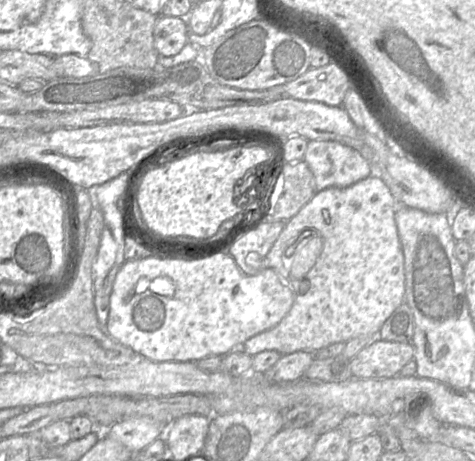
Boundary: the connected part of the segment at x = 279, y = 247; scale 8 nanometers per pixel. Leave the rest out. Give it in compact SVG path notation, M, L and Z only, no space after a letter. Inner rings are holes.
M372 174L369 177L358 181L357 183L346 188L330 187L317 192L312 199L304 205L300 211L285 223L279 237L266 255L266 267L273 268L279 276L285 279L293 292L293 305L288 314L274 327L256 334L246 340L242 347L243 351L250 356L254 356L265 350L276 350L282 355L290 354L296 351L308 351L315 353L317 350L338 342L347 342L352 338L360 336L377 336L385 321L391 314L405 301L405 272L404 272L404 254L398 235L397 225L395 222L395 212L398 203L386 183L379 175ZM305 230L313 231L319 234L324 242L323 251L313 268L301 279L292 279L289 272L283 265L283 255L286 249L293 245L296 239Z

